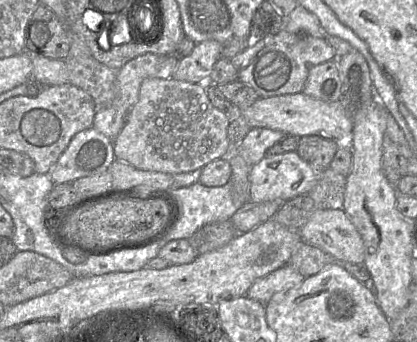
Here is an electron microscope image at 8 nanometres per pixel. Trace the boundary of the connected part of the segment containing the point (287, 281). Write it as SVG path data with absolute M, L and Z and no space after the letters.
M287 264L256 280L249 288L247 296L266 305L275 294L298 286L304 278Z

